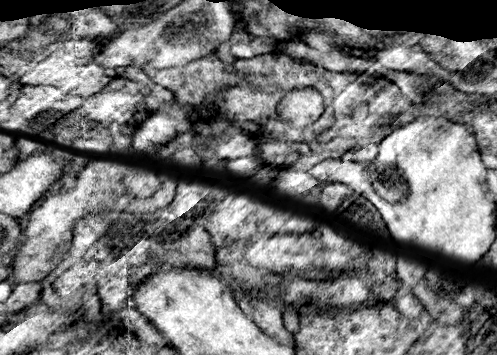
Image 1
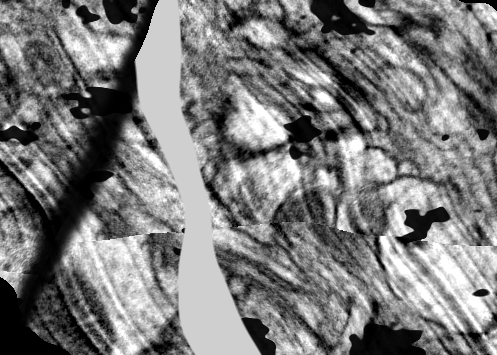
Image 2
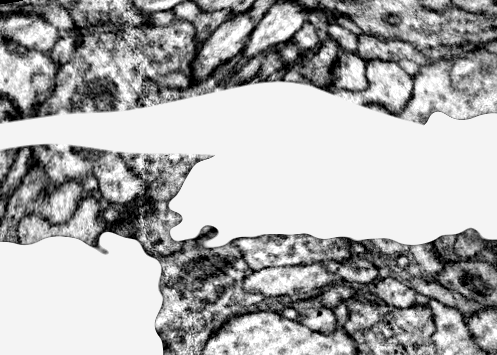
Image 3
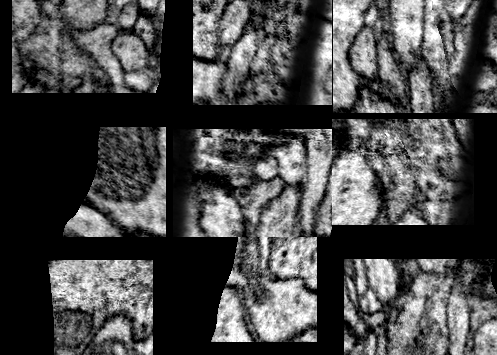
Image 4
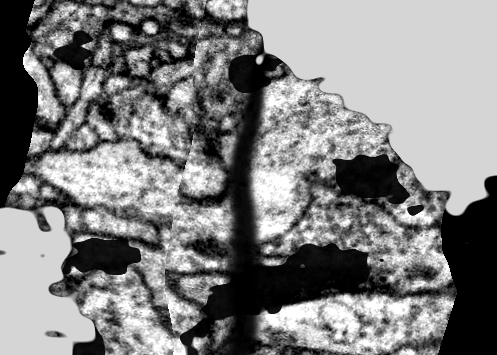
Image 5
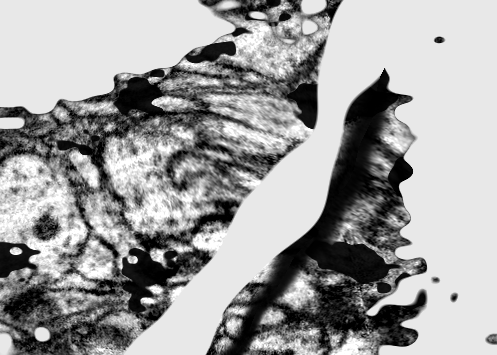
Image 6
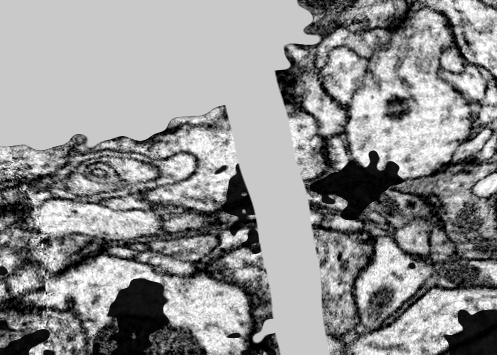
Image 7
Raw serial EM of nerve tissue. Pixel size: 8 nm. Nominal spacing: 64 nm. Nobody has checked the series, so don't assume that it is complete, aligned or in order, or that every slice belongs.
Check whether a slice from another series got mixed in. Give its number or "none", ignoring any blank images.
5

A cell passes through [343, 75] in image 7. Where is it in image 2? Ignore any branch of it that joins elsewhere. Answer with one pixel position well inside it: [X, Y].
[380, 169]

